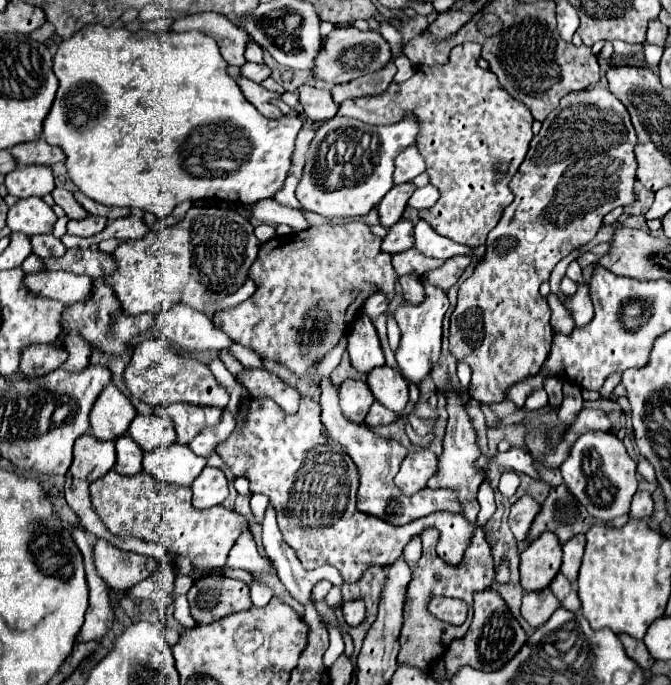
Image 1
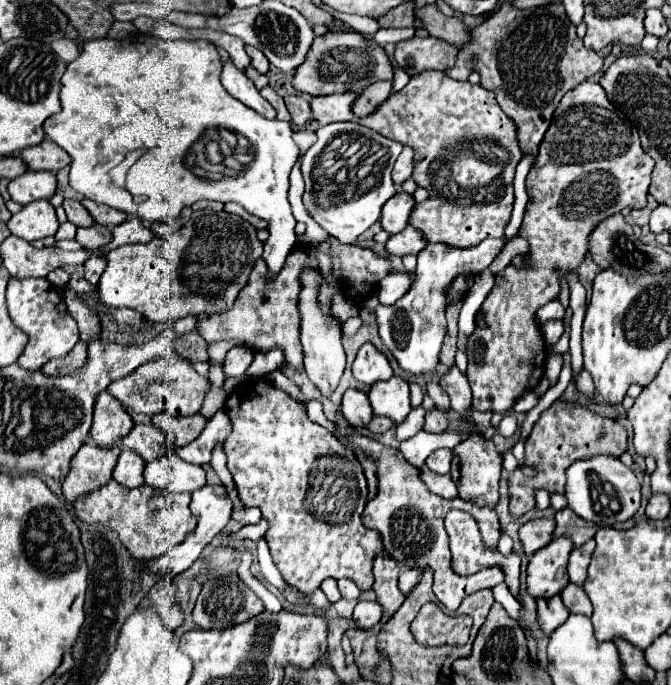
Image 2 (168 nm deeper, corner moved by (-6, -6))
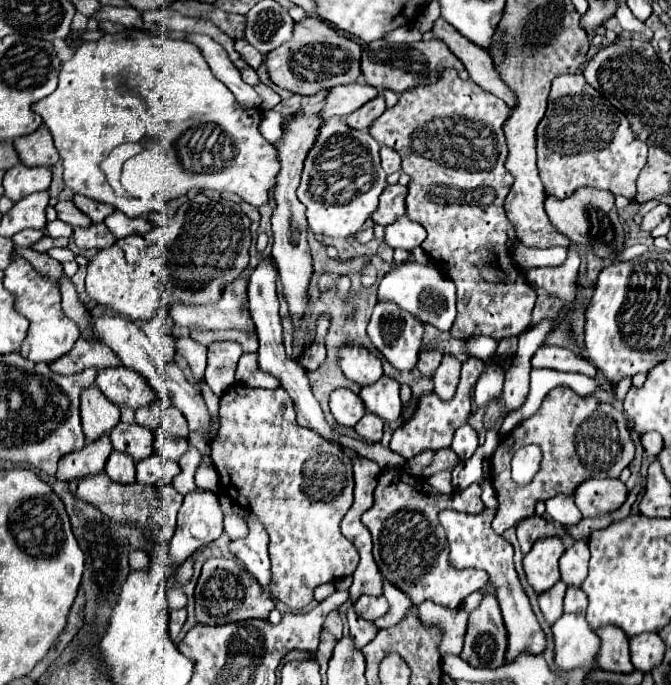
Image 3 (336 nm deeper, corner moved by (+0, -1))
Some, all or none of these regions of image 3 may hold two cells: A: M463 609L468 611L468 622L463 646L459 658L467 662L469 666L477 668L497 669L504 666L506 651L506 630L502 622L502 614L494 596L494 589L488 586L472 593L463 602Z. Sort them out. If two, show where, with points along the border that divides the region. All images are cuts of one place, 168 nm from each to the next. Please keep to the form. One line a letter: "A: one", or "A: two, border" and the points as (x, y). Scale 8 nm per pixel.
A: two, border (493, 593), (487, 592), (477, 605), (468, 611)

